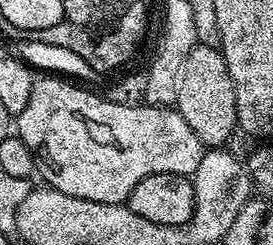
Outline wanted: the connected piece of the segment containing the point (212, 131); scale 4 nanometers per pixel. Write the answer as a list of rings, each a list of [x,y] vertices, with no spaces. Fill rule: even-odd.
[[[198,42],[185,56],[183,71],[179,73],[179,94],[175,111],[195,130],[195,138],[206,149],[225,148],[233,132],[238,131],[237,107],[235,106],[235,82],[231,82],[231,70],[223,58],[220,47]]]

